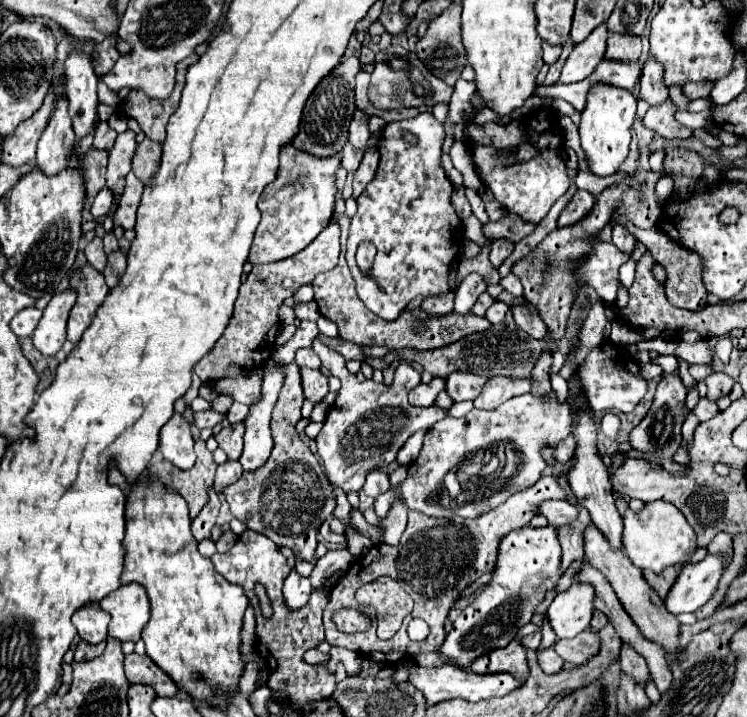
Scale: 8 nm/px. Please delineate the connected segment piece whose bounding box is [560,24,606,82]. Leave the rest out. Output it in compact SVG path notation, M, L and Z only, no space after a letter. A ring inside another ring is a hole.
M600 24L582 44L578 44L572 54L568 56L560 82L576 82L584 80L594 72L598 62L604 58L606 52L606 24Z

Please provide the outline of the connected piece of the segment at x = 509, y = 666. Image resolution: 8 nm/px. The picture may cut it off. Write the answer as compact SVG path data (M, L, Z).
M512 640L506 648L496 648L496 652L486 652L486 656L478 656L470 668L462 668L464 672L510 672L512 676L522 676L522 682L528 680L530 668L520 646L520 640Z

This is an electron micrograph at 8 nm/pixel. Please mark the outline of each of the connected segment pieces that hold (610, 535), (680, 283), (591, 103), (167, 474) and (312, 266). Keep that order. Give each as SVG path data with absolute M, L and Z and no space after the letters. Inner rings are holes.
M592 412L588 414L576 414L578 416L578 426L574 430L574 436L578 440L578 448L574 452L574 464L570 468L568 480L572 486L574 496L578 498L578 502L590 512L592 522L596 528L600 528L600 532L606 534L606 540L612 548L620 548L622 550L622 516L614 506L614 496L612 496L612 488L608 482L608 472L606 466L598 454L596 448L596 422Z
M613 214L611 221L626 228L666 268L668 280L666 280L664 286L666 286L666 296L668 296L670 304L674 304L678 308L688 308L688 310L700 310L706 304L706 288L702 284L702 256L694 256L694 252L686 252L686 248L674 244L674 240L670 240L670 236L666 236L658 228L640 230L640 228L633 225L626 217L618 214Z
M594 84L586 98L586 108L582 110L580 122L580 142L586 152L590 172L598 176L610 176L628 156L630 144L630 126L636 116L636 96L628 90L614 88L612 84Z
M202 440L196 442L196 456L198 456L196 464L190 470L180 470L166 460L150 466L152 476L158 476L166 484L166 488L178 492L188 502L192 518L206 504L206 492L214 482L214 474L218 466L212 458L212 452L206 448Z
M332 220L322 236L314 240L314 244L306 246L302 252L298 252L292 258L270 262L262 266L254 266L248 274L246 282L240 286L240 294L234 304L234 314L224 330L224 334L218 338L218 344L194 366L194 372L202 378L202 382L210 380L216 382L224 378L224 370L230 364L240 364L242 368L254 368L260 366L270 358L270 352L274 348L274 340L280 328L278 322L278 308L286 298L290 298L300 286L312 284L314 276L320 272L328 272L338 264L340 254L340 226L336 220Z

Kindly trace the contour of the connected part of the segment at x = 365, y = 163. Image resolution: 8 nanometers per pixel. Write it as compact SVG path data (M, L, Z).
M368 150L364 154L364 158L362 158L362 162L360 162L360 166L358 166L356 174L354 174L354 192L352 192L352 198L358 198L364 192L366 184L374 178L376 168L378 168L378 160L380 160L380 154L376 150Z

